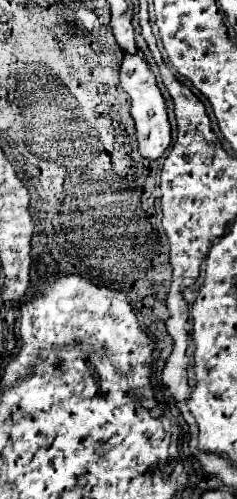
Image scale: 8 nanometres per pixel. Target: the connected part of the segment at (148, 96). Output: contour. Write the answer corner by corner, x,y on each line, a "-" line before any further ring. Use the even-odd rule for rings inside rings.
138,51
136,55
124,55
122,67
120,67
120,85
122,89
130,95
132,99
132,107
130,107
130,115
134,119
134,127
136,127
136,137
138,137
138,151
144,159
158,159
170,145
170,123
168,123
168,115
166,115
166,105
164,105
164,97
156,87
156,79
152,75
152,71
148,69
144,55

